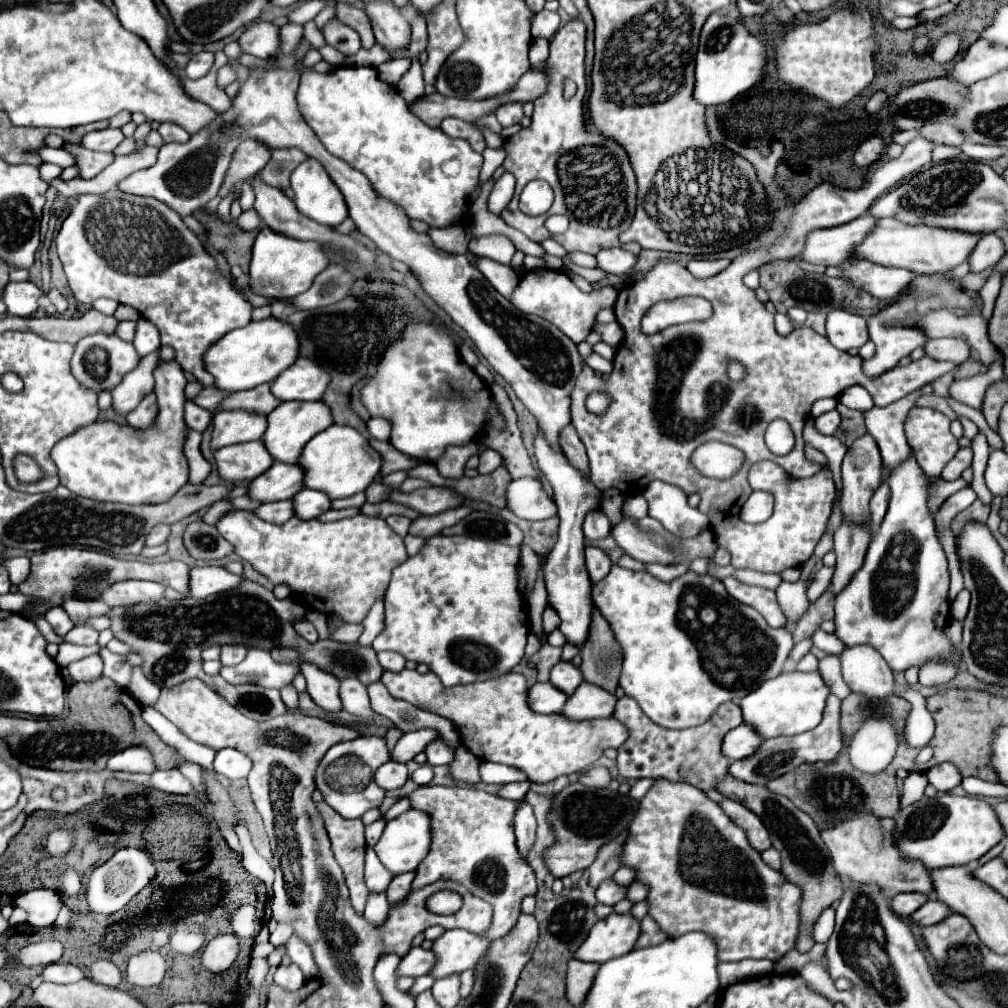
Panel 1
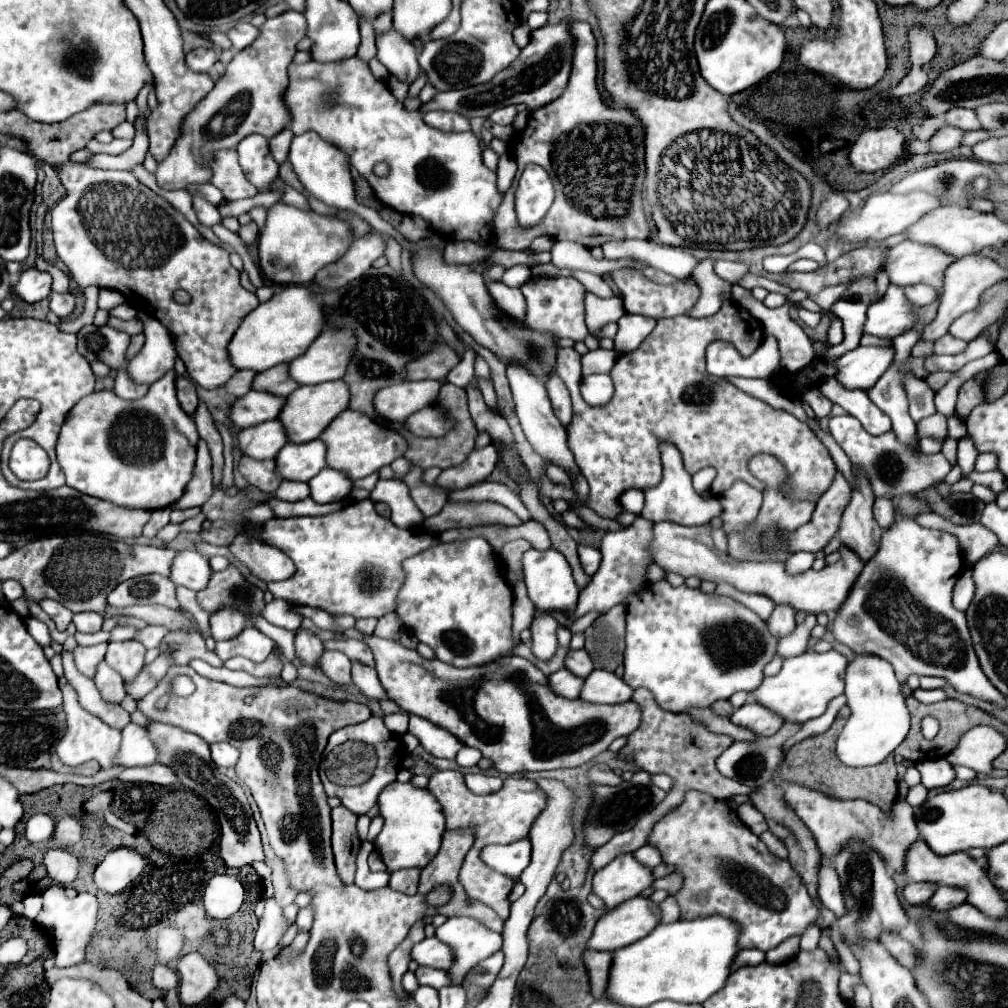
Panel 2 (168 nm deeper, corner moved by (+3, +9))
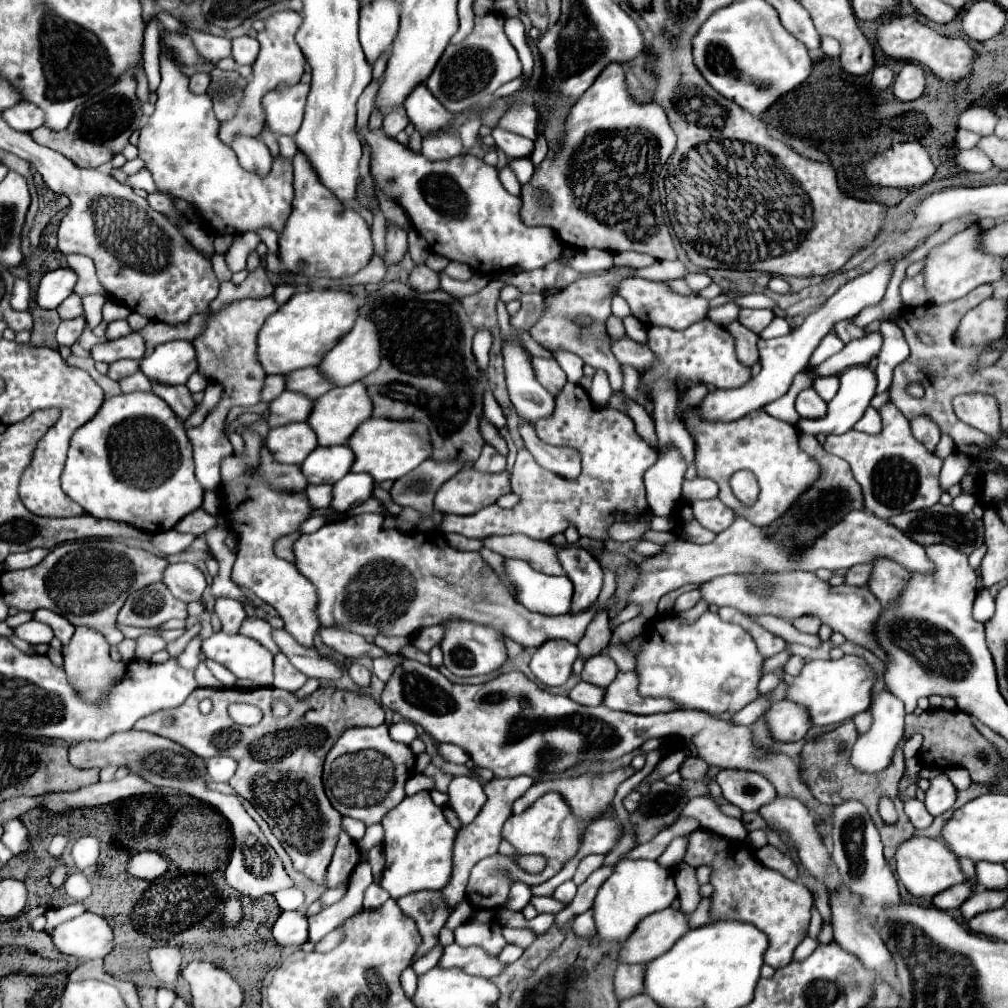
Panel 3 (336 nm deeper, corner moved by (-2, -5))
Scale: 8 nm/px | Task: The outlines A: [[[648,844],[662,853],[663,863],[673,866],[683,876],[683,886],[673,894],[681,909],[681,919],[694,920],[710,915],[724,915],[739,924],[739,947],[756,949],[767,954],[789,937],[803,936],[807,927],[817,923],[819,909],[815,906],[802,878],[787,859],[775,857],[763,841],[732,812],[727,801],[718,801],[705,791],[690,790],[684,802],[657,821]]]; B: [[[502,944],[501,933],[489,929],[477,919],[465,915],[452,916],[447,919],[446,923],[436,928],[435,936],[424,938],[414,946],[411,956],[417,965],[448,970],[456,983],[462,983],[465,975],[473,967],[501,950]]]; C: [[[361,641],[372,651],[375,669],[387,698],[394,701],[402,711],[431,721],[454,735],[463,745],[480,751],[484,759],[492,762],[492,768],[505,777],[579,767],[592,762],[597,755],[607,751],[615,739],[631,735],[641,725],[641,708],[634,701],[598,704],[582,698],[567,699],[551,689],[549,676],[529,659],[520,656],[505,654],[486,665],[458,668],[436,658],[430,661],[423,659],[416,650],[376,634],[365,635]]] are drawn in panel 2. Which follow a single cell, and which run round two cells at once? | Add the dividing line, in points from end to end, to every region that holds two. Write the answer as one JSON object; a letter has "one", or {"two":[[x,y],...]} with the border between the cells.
{"A":"one","B":{"two":[[434,936],[445,942],[452,949],[454,962],[448,970]]},"C":"one"}

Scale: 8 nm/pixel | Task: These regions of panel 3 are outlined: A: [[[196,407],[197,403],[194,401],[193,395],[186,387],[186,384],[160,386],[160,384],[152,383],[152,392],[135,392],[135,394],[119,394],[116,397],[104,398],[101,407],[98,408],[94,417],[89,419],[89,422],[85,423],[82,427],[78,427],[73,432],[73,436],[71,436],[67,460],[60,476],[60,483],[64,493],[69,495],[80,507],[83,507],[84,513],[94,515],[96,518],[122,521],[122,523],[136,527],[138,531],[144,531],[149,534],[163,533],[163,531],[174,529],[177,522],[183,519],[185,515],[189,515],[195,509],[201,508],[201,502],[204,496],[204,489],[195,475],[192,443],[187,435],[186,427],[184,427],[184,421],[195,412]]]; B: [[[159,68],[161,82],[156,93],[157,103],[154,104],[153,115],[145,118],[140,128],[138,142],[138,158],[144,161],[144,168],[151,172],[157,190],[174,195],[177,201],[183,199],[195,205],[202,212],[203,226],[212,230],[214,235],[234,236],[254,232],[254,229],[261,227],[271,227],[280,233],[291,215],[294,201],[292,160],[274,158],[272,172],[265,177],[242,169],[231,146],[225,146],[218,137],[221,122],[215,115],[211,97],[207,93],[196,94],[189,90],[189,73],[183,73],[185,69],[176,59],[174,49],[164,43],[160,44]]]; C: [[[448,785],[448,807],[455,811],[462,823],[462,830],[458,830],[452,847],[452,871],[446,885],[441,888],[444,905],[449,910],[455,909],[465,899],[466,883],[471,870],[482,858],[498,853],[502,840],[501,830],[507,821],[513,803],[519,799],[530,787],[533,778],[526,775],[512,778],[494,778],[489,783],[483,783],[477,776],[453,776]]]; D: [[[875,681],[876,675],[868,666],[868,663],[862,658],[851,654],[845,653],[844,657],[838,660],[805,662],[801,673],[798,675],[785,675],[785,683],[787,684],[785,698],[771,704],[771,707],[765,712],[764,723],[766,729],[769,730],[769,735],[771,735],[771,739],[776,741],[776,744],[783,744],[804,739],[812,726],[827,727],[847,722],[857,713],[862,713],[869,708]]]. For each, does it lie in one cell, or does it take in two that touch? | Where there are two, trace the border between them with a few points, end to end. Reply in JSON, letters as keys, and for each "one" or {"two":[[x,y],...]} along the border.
{"A":{"two":[[152,392],[160,396],[183,422]]},"B":"one","C":{"two":[[484,784],[483,790],[486,794],[484,805],[462,828]]},"D":{"two":[[784,699],[798,705],[805,712],[811,726]]}}

